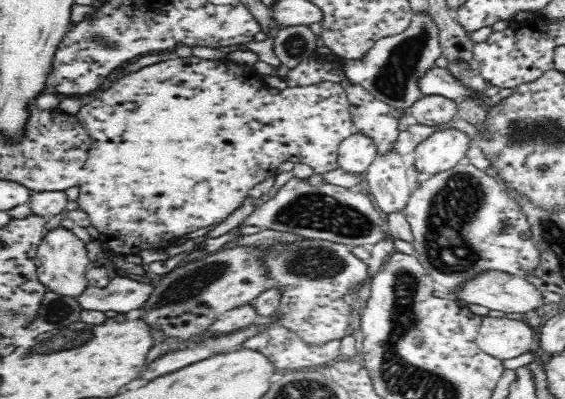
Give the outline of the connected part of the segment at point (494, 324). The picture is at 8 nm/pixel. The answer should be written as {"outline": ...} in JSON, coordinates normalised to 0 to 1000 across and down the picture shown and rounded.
{"outline":[[[855,792],[842,845],[851,880],[880,900],[908,900],[933,885],[950,835],[931,805]]]}

